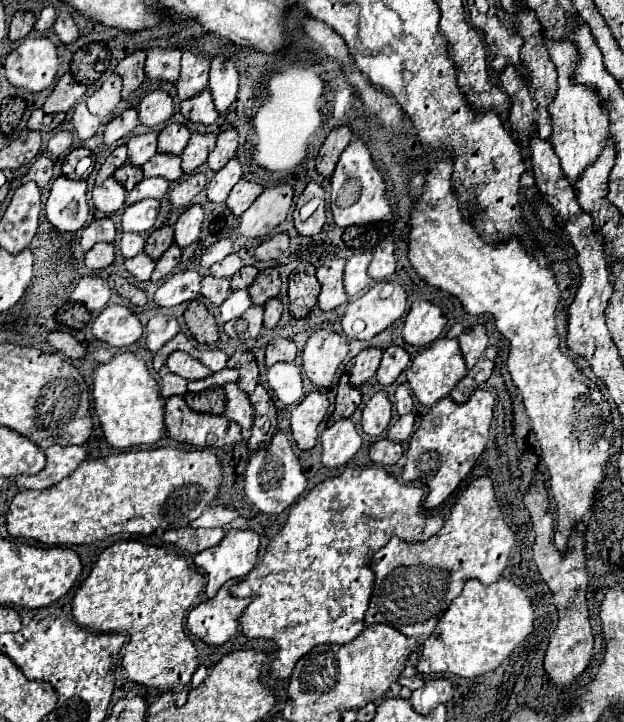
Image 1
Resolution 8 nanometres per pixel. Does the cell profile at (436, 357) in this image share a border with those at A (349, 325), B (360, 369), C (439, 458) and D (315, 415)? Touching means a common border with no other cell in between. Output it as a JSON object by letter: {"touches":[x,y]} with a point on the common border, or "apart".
{"A":"apart","B":"apart","C":{"touches":[439,400]},"D":"apart"}

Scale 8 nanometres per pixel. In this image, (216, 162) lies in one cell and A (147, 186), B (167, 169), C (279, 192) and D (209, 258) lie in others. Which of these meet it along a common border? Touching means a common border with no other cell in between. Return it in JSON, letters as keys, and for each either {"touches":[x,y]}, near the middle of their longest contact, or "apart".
{"A":"apart","B":"apart","C":"apart","D":"apart"}

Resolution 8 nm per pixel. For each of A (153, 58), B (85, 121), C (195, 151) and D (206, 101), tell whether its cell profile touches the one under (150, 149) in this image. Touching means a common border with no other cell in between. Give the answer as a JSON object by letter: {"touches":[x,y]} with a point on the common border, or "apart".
{"A":"apart","B":"apart","C":"apart","D":"apart"}

